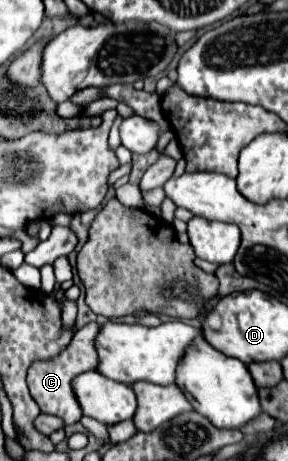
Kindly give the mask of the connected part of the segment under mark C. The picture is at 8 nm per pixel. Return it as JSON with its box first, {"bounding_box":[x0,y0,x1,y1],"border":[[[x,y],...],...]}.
{"bounding_box":[28,322,100,424],"border":[[[96,322],[86,324],[84,328],[80,328],[74,338],[70,340],[70,344],[66,346],[66,350],[56,356],[54,360],[46,360],[46,362],[36,362],[30,370],[28,370],[28,388],[32,398],[36,400],[36,404],[40,406],[40,410],[44,414],[56,414],[60,416],[66,424],[76,424],[82,418],[82,410],[80,410],[80,402],[74,394],[72,388],[72,380],[88,370],[96,370],[100,364],[98,352],[96,352],[96,336],[100,332],[100,326]]]}

